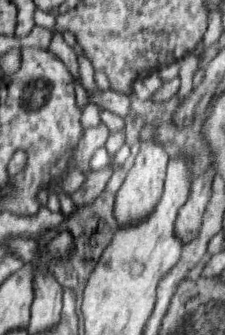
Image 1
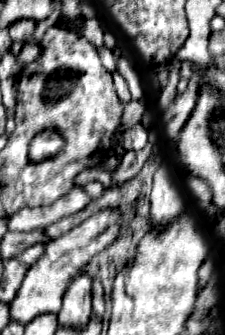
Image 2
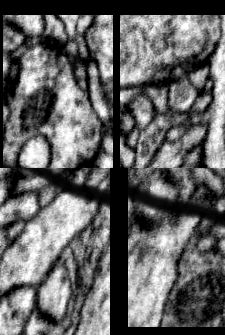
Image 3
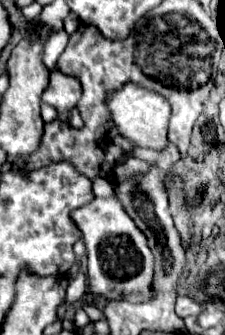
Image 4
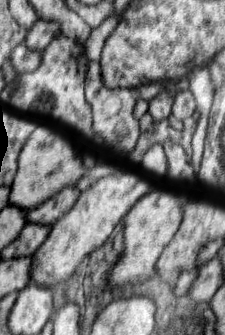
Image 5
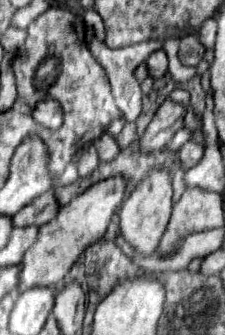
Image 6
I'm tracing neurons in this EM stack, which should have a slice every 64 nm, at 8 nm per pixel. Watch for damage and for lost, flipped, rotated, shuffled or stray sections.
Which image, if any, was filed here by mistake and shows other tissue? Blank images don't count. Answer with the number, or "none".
4

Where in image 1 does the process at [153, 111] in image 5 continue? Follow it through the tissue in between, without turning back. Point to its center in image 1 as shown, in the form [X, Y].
[118, 103]

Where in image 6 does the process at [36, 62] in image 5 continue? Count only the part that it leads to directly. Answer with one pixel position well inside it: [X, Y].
[15, 37]

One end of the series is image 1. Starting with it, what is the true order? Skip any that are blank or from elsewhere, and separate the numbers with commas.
1, 2, 3, 6, 5

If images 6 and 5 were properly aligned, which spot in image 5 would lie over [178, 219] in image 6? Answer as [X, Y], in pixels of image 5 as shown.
[187, 223]

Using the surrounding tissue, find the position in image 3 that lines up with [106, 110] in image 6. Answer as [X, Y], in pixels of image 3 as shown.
[94, 147]

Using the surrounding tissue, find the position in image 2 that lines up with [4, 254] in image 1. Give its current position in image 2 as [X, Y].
[24, 246]

